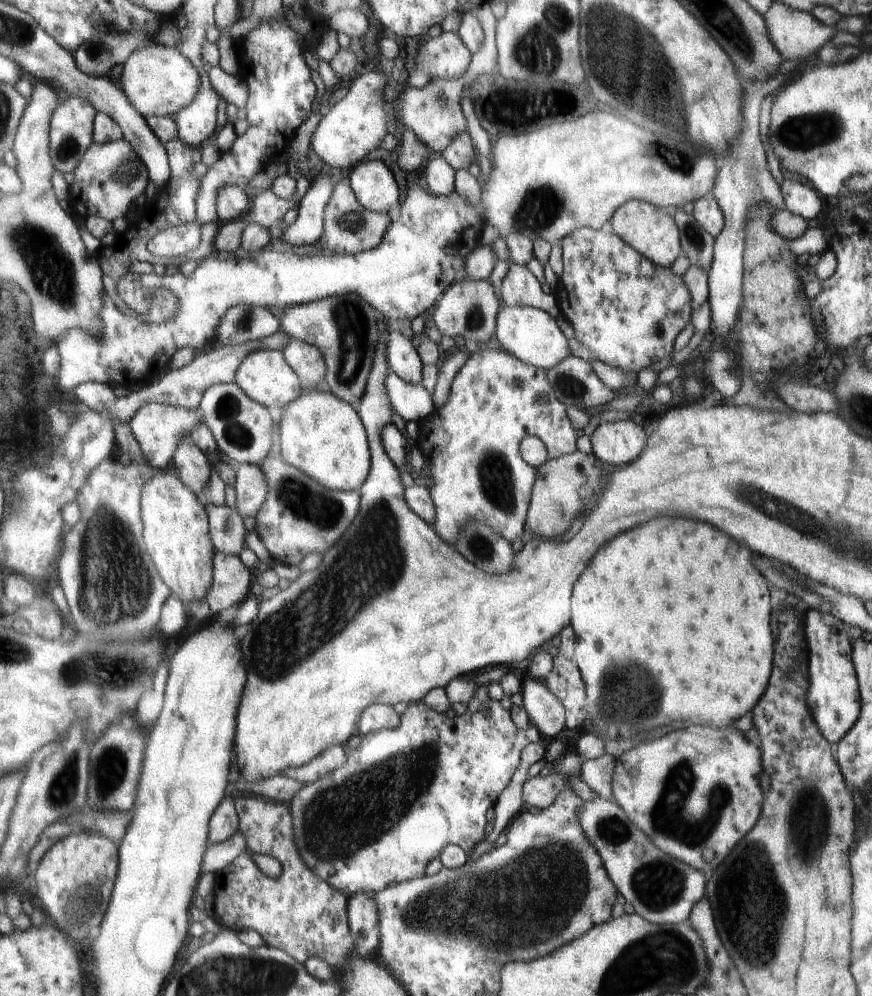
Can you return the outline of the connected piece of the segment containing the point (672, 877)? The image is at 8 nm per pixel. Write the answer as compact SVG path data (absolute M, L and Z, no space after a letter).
M598 797L590 802L584 802L578 822L582 822L582 828L587 833L588 840L596 846L596 852L603 858L604 869L607 870L612 884L619 889L626 903L634 907L635 914L650 921L651 924L680 923L691 917L691 912L704 896L708 874L696 868L690 868L688 864L682 864L682 860L672 858L670 854L657 848L655 842L638 825L635 825L630 817L626 816L626 812L614 800Z

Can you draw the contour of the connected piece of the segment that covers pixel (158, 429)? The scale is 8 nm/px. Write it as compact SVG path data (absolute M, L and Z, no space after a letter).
M150 403L144 405L132 419L134 434L140 441L145 458L156 470L170 470L174 464L175 454L184 440L194 434L204 416L200 410L177 407L176 405Z

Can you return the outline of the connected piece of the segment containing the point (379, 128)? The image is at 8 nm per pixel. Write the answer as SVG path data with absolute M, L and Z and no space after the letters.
M366 72L353 80L348 93L325 114L311 136L312 148L324 163L334 168L353 168L372 150L378 150L386 132L384 86L388 72Z

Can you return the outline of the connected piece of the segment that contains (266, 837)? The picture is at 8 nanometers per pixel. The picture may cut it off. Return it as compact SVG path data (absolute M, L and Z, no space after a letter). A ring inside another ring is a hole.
M250 794L240 796L235 801L240 814L240 834L246 838L246 852L240 854L240 858L231 866L232 871L225 872L225 879L218 882L218 886L214 888L218 920L232 930L255 930L264 940L264 944L272 944L273 948L290 953L300 964L315 957L326 960L328 965L336 970L341 969L344 962L356 952L348 921L348 896L338 889L331 888L330 884L316 876L316 873L300 860L292 840L292 816L284 804ZM256 853L276 858L282 865L281 876L269 878L263 874L250 856Z

